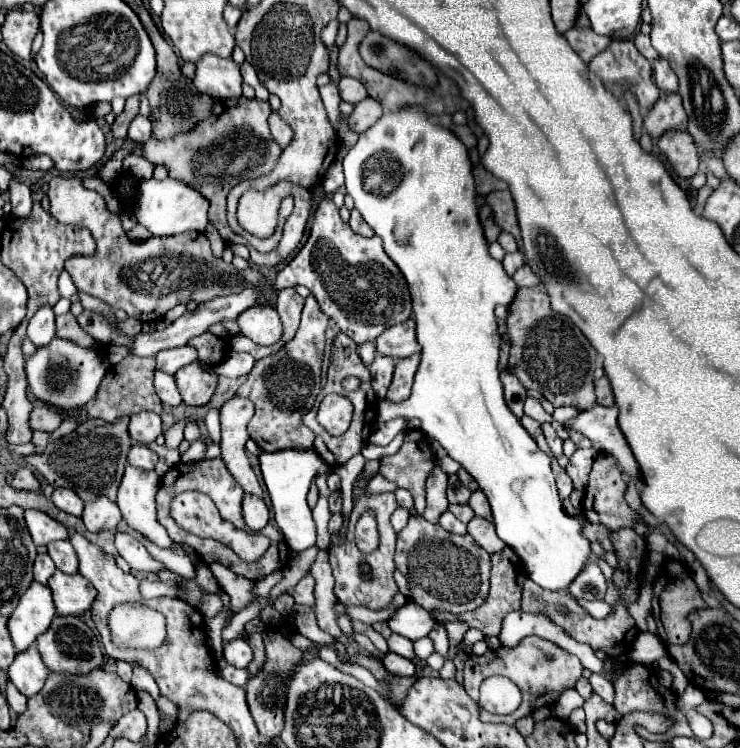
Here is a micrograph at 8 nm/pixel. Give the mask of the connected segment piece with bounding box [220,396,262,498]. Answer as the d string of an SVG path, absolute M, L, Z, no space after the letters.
M230 398L220 410L220 424L222 424L222 440L220 440L220 458L224 460L232 478L240 484L240 488L248 494L256 494L262 498L260 482L250 468L250 460L244 452L244 444L248 442L246 424L252 418L252 402L244 398Z

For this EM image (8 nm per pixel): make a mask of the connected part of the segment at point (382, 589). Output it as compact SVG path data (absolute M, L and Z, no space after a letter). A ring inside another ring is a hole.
M354 488L354 510L352 510L352 516L349 518L346 542L342 542L340 546L334 546L330 550L330 564L334 568L334 578L336 578L334 592L338 596L338 602L342 602L342 604L360 604L360 606L368 606L372 610L386 608L392 602L394 594L398 592L398 586L392 578L392 572L394 572L394 542L396 542L394 536L396 536L396 532L390 524L390 516L396 508L398 508L396 496L390 494L390 492L368 494L364 488ZM368 508L374 510L376 518L378 518L380 546L372 554L362 554L362 552L358 552L358 548L354 544L354 524L360 518L360 514Z

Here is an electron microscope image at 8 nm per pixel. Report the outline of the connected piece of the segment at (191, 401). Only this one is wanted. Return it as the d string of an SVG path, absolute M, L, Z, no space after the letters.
M198 360L184 366L176 374L176 384L184 404L188 406L206 406L216 392L218 374L212 366L200 364Z

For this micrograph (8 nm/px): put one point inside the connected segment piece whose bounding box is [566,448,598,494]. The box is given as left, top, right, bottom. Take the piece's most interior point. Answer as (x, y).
(578, 468)

